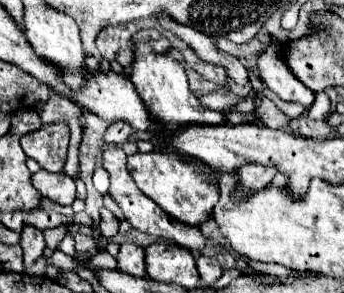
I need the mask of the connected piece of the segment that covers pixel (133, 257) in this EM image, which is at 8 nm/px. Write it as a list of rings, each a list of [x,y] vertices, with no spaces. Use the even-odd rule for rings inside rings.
[[[121,243],[119,255],[117,255],[119,269],[133,275],[133,277],[145,277],[145,249],[135,243]]]

